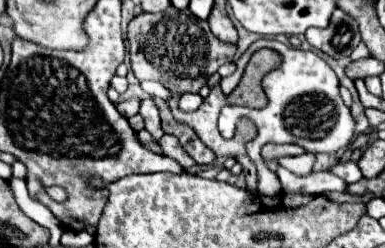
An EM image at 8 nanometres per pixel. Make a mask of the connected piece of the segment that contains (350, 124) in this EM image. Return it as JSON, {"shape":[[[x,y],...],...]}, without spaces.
{"shape":[[[257,40],[247,48],[247,52],[237,60],[237,70],[221,80],[221,90],[225,92],[225,96],[229,96],[237,88],[249,58],[253,56],[253,52],[257,52],[261,48],[273,48],[277,54],[281,54],[281,64],[275,70],[267,72],[261,80],[263,92],[267,96],[267,106],[265,108],[247,108],[247,106],[233,106],[233,104],[223,106],[221,114],[219,114],[219,132],[223,138],[233,138],[237,120],[241,116],[253,120],[253,124],[257,126],[257,138],[245,142],[245,148],[259,172],[259,194],[275,196],[281,192],[281,183],[277,174],[263,164],[261,148],[265,144],[291,142],[291,144],[299,144],[301,148],[305,148],[311,154],[315,154],[315,152],[335,154],[337,150],[341,150],[343,146],[347,146],[351,142],[355,120],[351,116],[351,110],[343,104],[343,100],[339,96],[339,80],[337,80],[335,72],[325,64],[325,60],[321,60],[315,52],[285,46],[275,40]]]}

